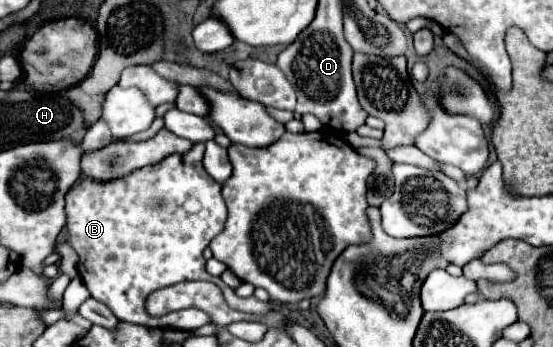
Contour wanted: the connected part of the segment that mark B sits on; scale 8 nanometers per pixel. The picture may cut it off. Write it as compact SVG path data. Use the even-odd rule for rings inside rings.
M195 144L187 154L173 154L161 164L145 166L115 182L83 178L65 196L67 242L79 256L79 276L91 296L107 304L119 320L177 330L195 330L209 324L209 314L201 310L169 312L161 318L147 314L147 294L185 280L215 282L223 290L227 304L239 312L265 316L273 310L269 302L259 302L255 296L235 296L221 278L205 270L203 250L225 228L227 206L221 196L221 184L209 178L201 164L203 150L203 144Z

